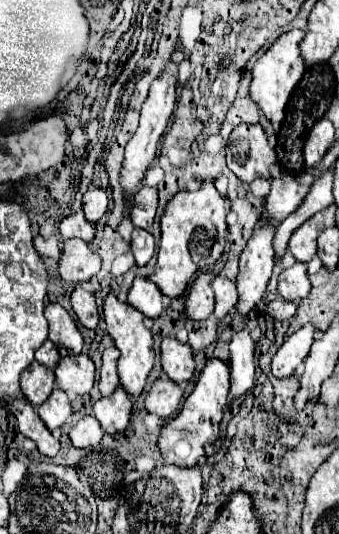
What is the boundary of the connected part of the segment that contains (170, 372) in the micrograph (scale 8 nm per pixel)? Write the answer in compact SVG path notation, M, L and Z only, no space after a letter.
M165 337L161 341L161 365L165 375L175 383L185 383L195 373L193 349L175 337Z

